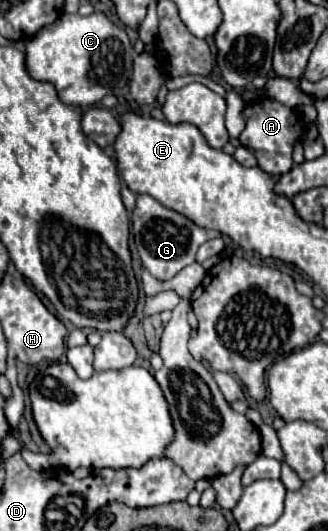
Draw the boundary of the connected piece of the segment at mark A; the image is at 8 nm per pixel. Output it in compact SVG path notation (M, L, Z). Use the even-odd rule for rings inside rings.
M264 96L262 100L246 106L244 114L246 114L246 128L240 134L240 144L254 152L258 166L272 178L286 174L294 164L292 162L292 146L296 140L302 138L302 124L298 120L296 112L292 108L276 102L274 98Z

